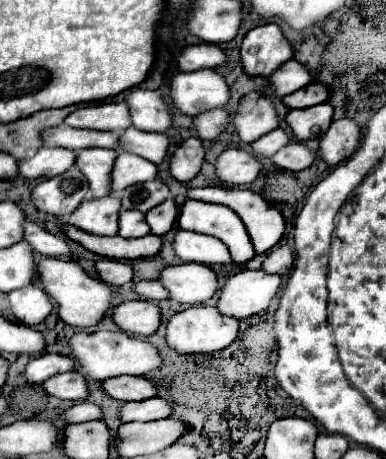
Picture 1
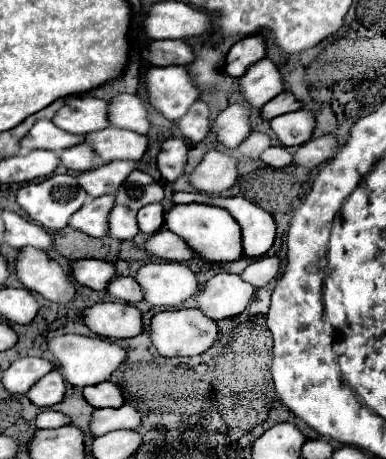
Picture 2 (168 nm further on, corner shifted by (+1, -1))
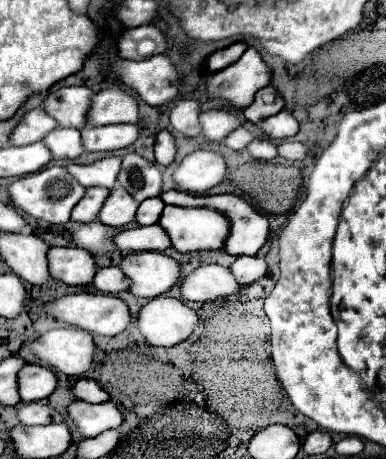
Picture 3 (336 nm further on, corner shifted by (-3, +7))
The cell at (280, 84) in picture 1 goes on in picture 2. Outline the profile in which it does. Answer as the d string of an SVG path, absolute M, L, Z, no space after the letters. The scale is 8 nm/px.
M261 58L251 64L239 78L239 92L253 108L261 108L263 104L267 104L271 98L283 92L283 82L277 66L269 58Z

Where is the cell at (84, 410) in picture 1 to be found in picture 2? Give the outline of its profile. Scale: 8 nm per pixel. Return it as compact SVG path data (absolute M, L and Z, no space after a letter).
M43 410L35 416L35 428L61 428L69 424L69 418L57 410Z

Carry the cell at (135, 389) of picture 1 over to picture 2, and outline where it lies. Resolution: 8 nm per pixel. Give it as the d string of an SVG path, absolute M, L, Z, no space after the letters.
M111 382L85 386L83 388L83 398L93 408L121 408L125 404L125 396L121 394L119 386L115 386Z

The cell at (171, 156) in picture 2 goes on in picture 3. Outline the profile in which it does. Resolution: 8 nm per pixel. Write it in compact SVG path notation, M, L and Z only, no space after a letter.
M161 130L157 134L157 142L155 142L155 158L157 158L157 162L161 166L169 166L175 160L175 154L177 154L175 138L167 130Z

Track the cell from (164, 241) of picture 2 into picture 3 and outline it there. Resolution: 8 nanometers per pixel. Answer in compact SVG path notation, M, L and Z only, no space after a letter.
M159 224L123 230L119 236L115 236L115 244L123 252L143 252L143 250L163 252L171 248L169 234L165 234L165 230Z

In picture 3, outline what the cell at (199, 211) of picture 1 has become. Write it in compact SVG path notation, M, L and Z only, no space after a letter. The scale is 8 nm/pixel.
M165 206L159 224L179 252L221 250L231 232L229 220L213 208Z

